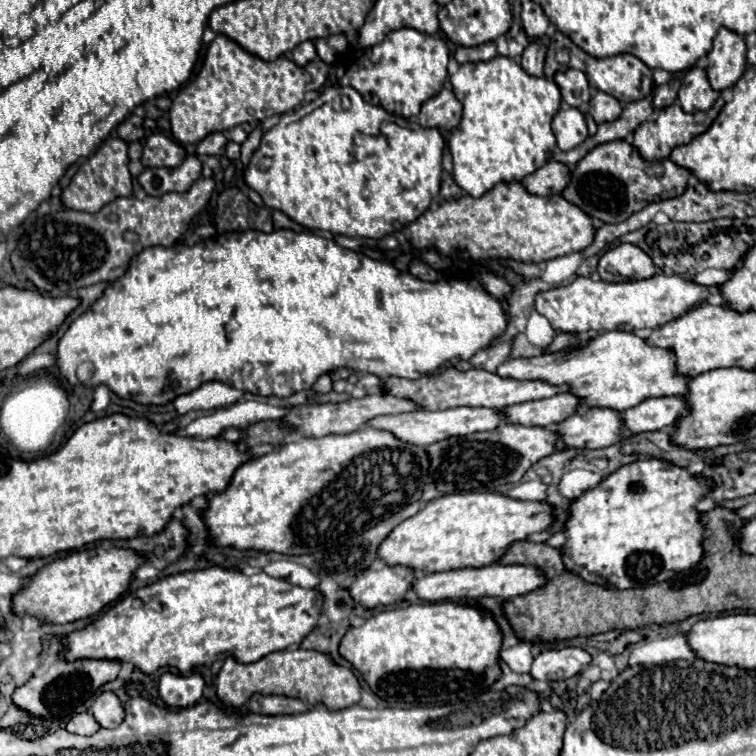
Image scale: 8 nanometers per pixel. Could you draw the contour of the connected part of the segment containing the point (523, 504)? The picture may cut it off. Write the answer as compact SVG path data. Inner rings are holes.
M456 493L428 501L416 515L398 523L376 549L386 565L404 565L414 571L450 571L496 563L510 543L546 531L552 521L544 501L516 501L496 493Z

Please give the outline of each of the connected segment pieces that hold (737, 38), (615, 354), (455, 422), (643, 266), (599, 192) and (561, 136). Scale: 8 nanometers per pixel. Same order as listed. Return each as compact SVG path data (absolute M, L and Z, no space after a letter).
M720 27L718 35L714 37L714 47L712 51L708 53L708 81L710 85L716 89L716 91L724 91L728 87L734 87L736 81L740 79L740 75L744 73L746 69L746 43L744 43L744 37L742 35L736 35L734 31L726 29L726 27Z
M608 331L592 337L584 347L560 351L560 355L542 353L528 359L508 359L498 367L500 377L544 379L552 385L568 385L568 391L580 399L582 407L608 407L626 411L646 397L684 395L688 377L676 375L676 361L670 351L650 347L634 333Z
M456 407L456 409L446 409L446 411L428 411L428 409L416 409L410 413L398 413L398 415L380 415L376 419L370 419L368 425L380 431L390 431L396 435L396 439L404 443L412 443L418 447L432 445L436 441L454 437L454 435L470 435L476 431L492 431L504 421L504 415L496 409L486 409L486 407Z
M622 243L608 249L598 261L602 281L636 281L648 279L656 271L652 259L636 245Z
M608 141L596 145L570 169L570 181L562 197L580 207L588 217L602 223L620 223L628 215L640 211L646 203L678 197L686 191L690 171L678 167L670 159L658 163L644 161L638 151L626 141Z
M580 109L558 111L554 115L552 129L554 129L554 135L558 133L558 147L562 151L574 149L588 137L588 127L586 127L586 121Z

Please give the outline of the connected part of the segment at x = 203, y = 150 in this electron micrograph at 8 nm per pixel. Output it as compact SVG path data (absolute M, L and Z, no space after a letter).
M212 133L196 147L196 151L198 151L198 155L218 155L220 157L220 155L224 155L226 143L228 143L228 139L222 133Z

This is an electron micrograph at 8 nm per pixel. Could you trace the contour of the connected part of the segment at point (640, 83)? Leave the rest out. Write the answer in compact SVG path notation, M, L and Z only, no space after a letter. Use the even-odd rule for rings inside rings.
M560 31L554 33L552 41L550 41L550 51L554 49L562 49L562 47L568 47L570 51L570 61L568 65L574 67L574 69L580 69L588 83L594 87L594 89L600 89L612 97L616 97L620 103L630 103L630 101L640 101L644 97L650 95L652 91L652 69L646 67L638 57L630 55L630 53L620 53L620 55L612 55L612 57L604 57L604 59L596 59L596 57L590 57L588 53L584 53L580 47L576 47L574 43L570 43L568 37L564 37Z

